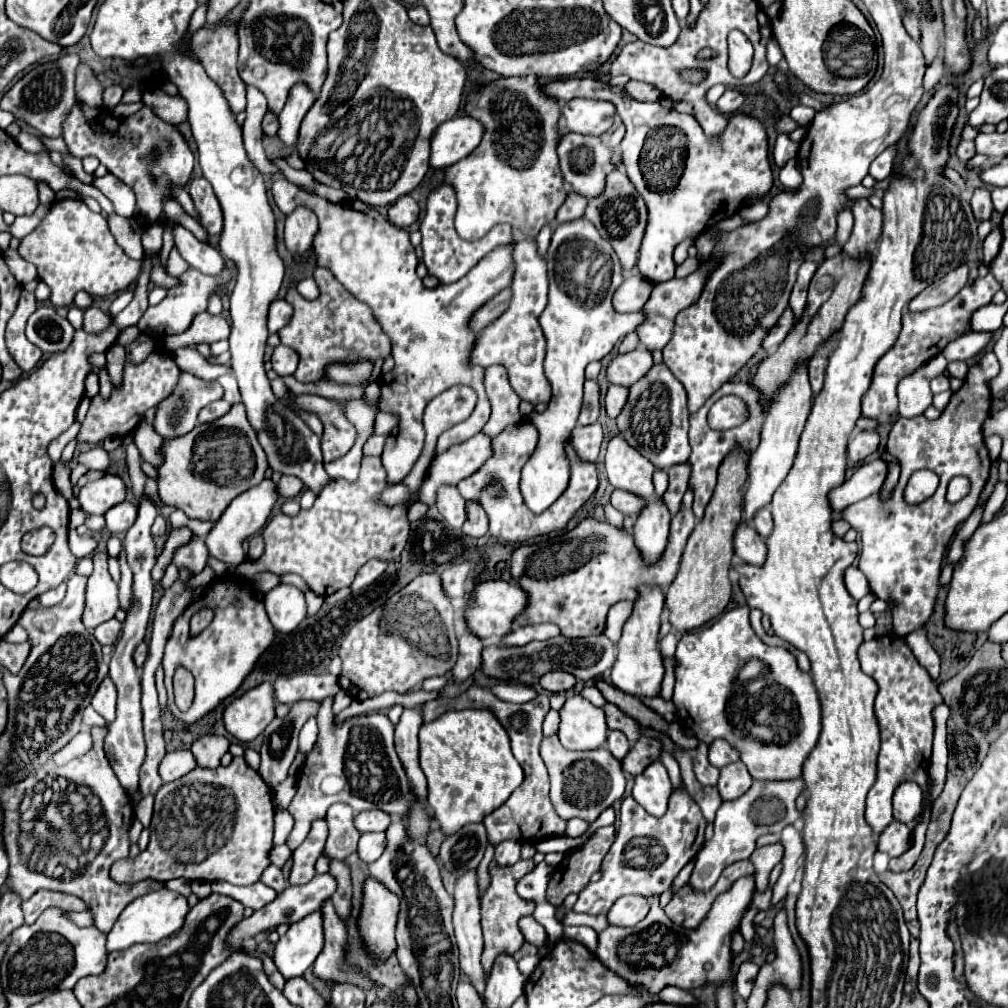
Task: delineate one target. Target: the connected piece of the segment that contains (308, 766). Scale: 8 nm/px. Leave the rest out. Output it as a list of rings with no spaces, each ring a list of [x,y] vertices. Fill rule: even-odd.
[[[331,698],[321,702],[317,714],[319,738],[315,748],[307,754],[303,770],[297,778],[297,794],[289,804],[289,812],[295,818],[295,826],[287,836],[287,846],[295,850],[305,836],[313,820],[325,818],[325,812],[335,802],[349,804],[357,814],[363,810],[383,810],[389,816],[407,818],[415,794],[411,792],[405,768],[395,752],[393,732],[395,726],[383,712],[373,712],[367,716],[347,718],[339,726],[331,724]],[[325,782],[337,782],[337,792],[329,792]]]

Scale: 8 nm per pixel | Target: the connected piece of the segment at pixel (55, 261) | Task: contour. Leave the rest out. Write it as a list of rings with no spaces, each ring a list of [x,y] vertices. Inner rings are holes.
[[[55,200],[51,204],[47,216],[41,220],[41,224],[21,240],[17,252],[21,254],[21,258],[25,258],[37,266],[39,280],[43,280],[51,288],[49,302],[55,308],[59,308],[59,306],[69,308],[79,290],[85,290],[91,296],[119,294],[119,292],[127,290],[137,280],[137,270],[141,270],[141,262],[131,260],[123,252],[123,248],[115,242],[115,238],[111,236],[111,232],[107,228],[105,216],[91,212],[83,200]]]

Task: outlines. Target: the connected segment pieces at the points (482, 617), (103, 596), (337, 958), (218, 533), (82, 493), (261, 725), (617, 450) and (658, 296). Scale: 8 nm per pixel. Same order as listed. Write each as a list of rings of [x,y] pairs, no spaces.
[[[485,580],[477,582],[473,588],[473,600],[463,606],[463,618],[471,634],[477,638],[489,638],[497,636],[503,638],[513,628],[513,618],[525,608],[525,592],[511,580]]]
[[[95,552],[91,558],[95,568],[87,580],[87,600],[83,612],[83,624],[89,630],[93,630],[105,620],[111,620],[119,608],[117,584],[107,570],[107,554]]]
[[[331,900],[323,902],[321,906],[323,914],[323,934],[325,934],[325,946],[321,954],[315,960],[315,974],[325,980],[337,980],[337,982],[351,982],[357,984],[363,990],[371,990],[373,982],[359,974],[359,972],[349,972],[345,966],[345,924],[337,916]]]
[[[263,480],[259,486],[249,488],[245,494],[239,494],[231,502],[231,506],[225,510],[225,514],[215,522],[211,532],[205,536],[205,546],[209,550],[209,556],[217,558],[221,562],[243,562],[245,560],[243,542],[265,526],[265,522],[269,520],[269,514],[277,502],[279,502],[279,496],[275,492],[273,480]]]
[[[105,474],[101,480],[89,482],[79,490],[77,496],[83,510],[89,514],[103,516],[113,504],[119,504],[125,500],[125,484],[119,476]]]
[[[261,682],[243,696],[233,698],[223,710],[225,730],[241,742],[255,740],[273,718],[275,698],[269,682]]]
[[[621,436],[611,438],[607,444],[605,470],[613,488],[639,494],[645,500],[655,496],[651,482],[651,474],[655,470],[653,464],[637,454],[637,450],[633,450]]]
[[[705,262],[699,266],[697,272],[689,274],[687,278],[673,278],[669,282],[663,282],[661,286],[655,286],[653,292],[651,292],[651,298],[647,300],[645,304],[645,314],[647,314],[647,320],[637,328],[637,336],[641,340],[641,344],[647,348],[647,350],[663,350],[665,344],[671,340],[673,336],[673,320],[675,316],[685,308],[685,306],[691,306],[695,300],[697,300],[697,294],[701,294],[701,286],[705,282],[705,276],[709,276],[709,270],[715,266],[715,262]]]

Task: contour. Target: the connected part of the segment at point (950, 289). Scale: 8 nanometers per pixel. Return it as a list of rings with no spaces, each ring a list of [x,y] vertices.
[[[967,264],[951,270],[943,278],[935,280],[933,284],[929,284],[921,294],[917,294],[909,302],[909,310],[911,312],[923,312],[923,310],[937,308],[937,306],[949,302],[967,284],[967,274],[969,274],[969,266]]]

